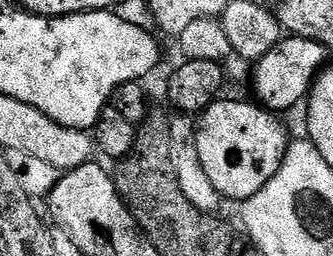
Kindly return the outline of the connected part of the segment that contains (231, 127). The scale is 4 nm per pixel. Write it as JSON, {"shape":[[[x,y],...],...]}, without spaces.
{"shape":[[[217,99],[198,120],[196,154],[210,182],[224,198],[244,200],[257,195],[275,176],[290,143],[277,117],[259,103]]]}

